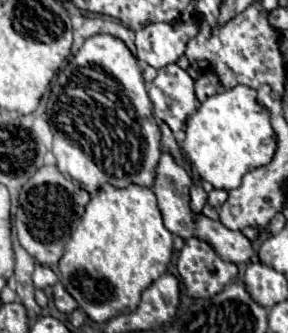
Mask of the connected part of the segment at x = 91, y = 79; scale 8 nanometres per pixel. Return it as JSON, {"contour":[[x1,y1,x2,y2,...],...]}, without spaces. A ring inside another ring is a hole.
{"contour":[[96,34,90,36,78,54,68,62,68,68,62,70,66,78,62,88,50,94,46,114,50,118,52,144,58,170,76,182,82,184,84,190,96,194,104,184,114,188,124,188,130,184,152,188,156,178,156,166,160,160,160,128,152,114,152,102,148,98,142,70,138,60,132,56,128,46,114,36]]}

